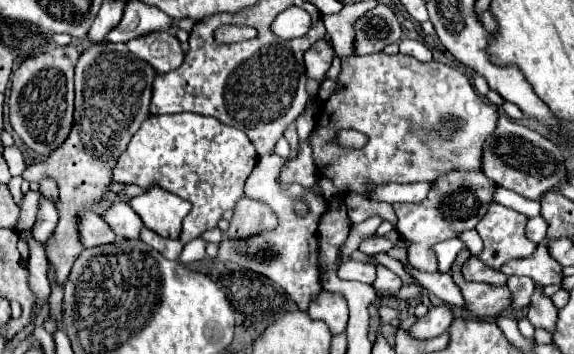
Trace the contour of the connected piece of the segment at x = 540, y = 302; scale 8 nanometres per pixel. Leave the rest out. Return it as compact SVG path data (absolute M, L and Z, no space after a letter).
M535 286L535 292L527 308L527 318L535 328L545 328L549 332L555 332L555 316L557 316L555 304L551 302L549 296L543 294L541 286Z

